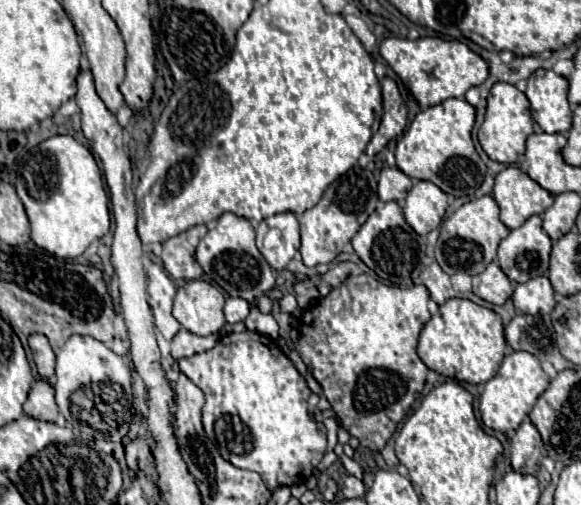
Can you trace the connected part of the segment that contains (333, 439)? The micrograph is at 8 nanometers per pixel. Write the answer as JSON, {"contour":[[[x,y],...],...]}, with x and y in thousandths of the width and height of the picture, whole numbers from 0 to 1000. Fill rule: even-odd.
{"contour":[[[561,828],[556,834],[556,840],[561,848],[561,861],[563,861],[563,887],[561,893],[573,893],[578,879],[582,877],[580,869],[580,855],[582,855],[582,844],[580,836],[573,828]]]}

